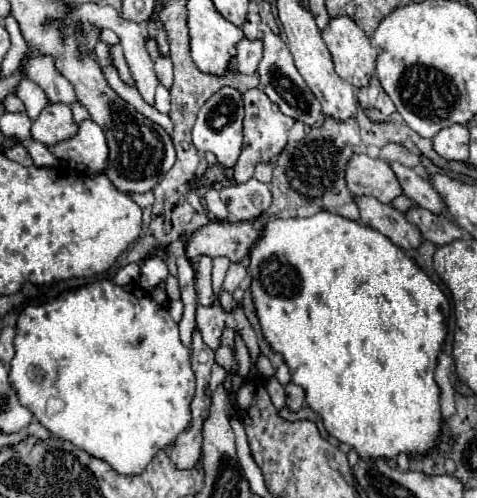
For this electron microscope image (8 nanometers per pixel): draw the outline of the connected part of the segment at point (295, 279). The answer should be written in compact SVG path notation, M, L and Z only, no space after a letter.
M320 212L310 218L274 218L264 226L264 232L254 244L250 252L250 272L252 272L252 298L256 304L256 314L262 326L262 334L266 342L284 356L284 362L290 368L292 382L302 386L306 390L306 404L322 416L324 428L330 436L338 438L340 442L350 444L362 460L374 460L374 458L396 458L398 454L406 456L424 456L432 448L440 444L440 386L434 380L434 372L438 366L438 354L442 350L442 342L446 336L444 328L444 314L440 310L440 300L446 296L434 284L416 264L410 260L402 248L394 246L384 234L378 230L372 230L370 226L364 226L360 222L346 220L332 212Z

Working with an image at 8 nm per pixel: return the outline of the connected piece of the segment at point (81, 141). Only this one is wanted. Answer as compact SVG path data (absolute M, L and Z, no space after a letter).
M84 120L80 132L62 144L56 144L50 150L56 158L72 158L78 164L84 164L88 174L102 174L108 168L108 144L104 130L94 124L94 120Z

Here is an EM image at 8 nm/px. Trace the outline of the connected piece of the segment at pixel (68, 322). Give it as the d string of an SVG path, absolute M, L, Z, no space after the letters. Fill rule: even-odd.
M98 280L98 282L92 282L92 284L84 286L84 288L80 288L78 292L62 292L52 302L26 306L20 312L20 318L18 318L18 334L16 334L14 344L16 344L16 356L10 362L10 384L18 392L18 400L26 408L30 408L32 414L38 418L38 422L44 428L48 428L54 436L58 436L62 440L68 440L74 446L78 446L84 452L88 452L90 456L108 462L122 476L140 474L146 468L146 464L156 456L158 450L174 446L176 436L190 426L190 402L192 402L195 394L195 374L190 368L190 350L180 342L180 338L178 338L178 324L170 318L166 306L156 304L152 300L152 296L146 290L142 290L138 284L116 286L110 280ZM48 398L62 400L64 408L60 412L52 414L52 410L48 410L48 404L50 404Z

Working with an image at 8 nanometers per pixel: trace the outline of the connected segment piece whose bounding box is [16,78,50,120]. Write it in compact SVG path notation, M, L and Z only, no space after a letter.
M24 78L16 90L16 96L26 104L26 114L36 120L40 116L40 112L50 104L46 92L42 92L42 88L38 84L34 84L32 80Z

